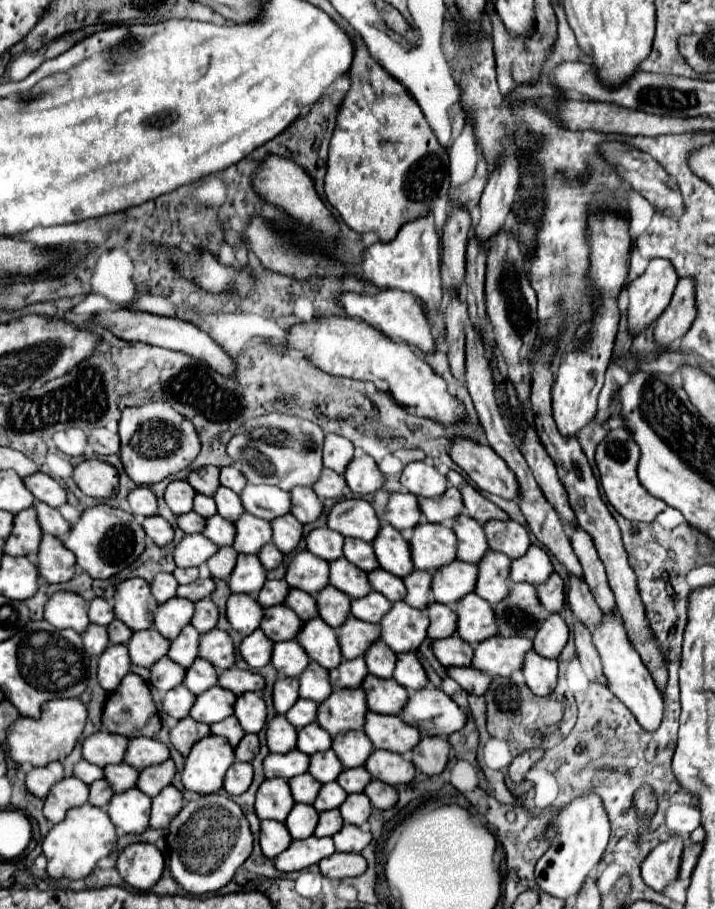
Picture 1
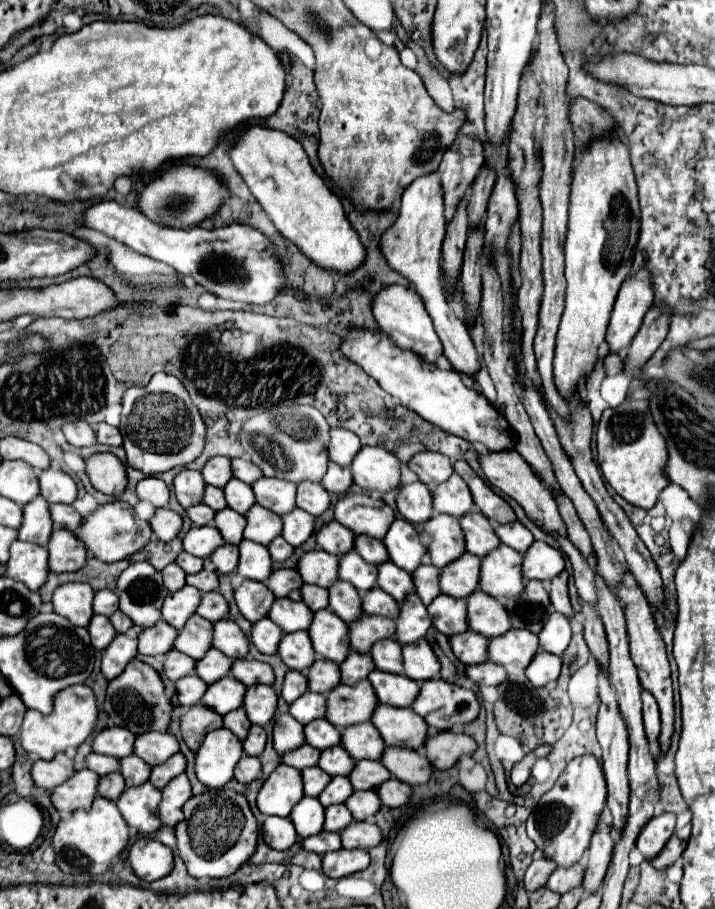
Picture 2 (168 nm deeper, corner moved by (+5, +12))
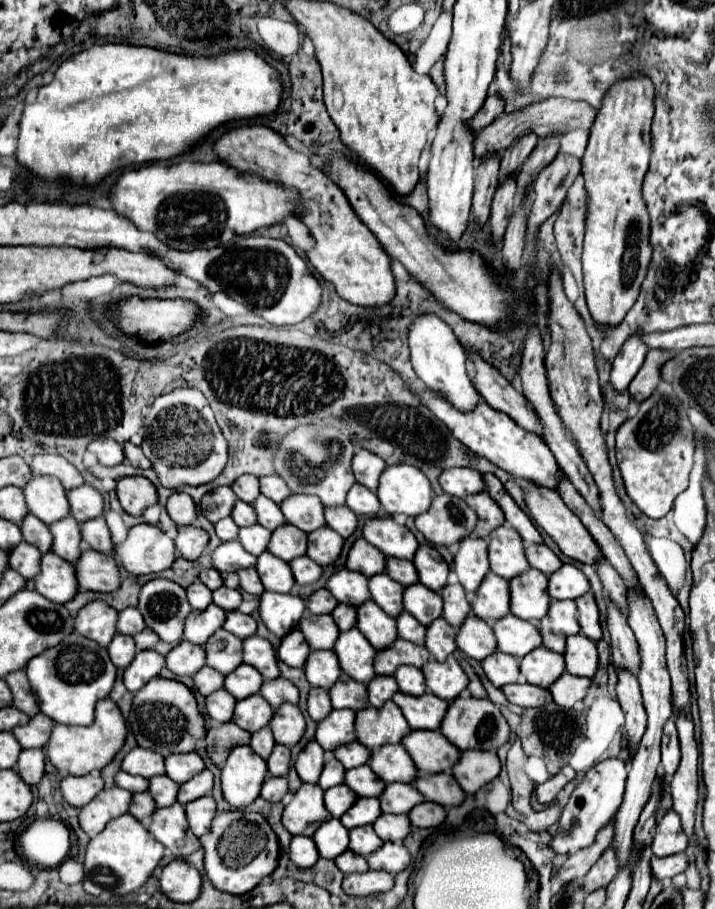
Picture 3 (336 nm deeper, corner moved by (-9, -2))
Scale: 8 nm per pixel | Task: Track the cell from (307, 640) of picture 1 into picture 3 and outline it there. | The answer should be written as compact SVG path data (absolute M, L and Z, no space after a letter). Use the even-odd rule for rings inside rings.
M357 628L341 632L333 650L339 658L341 670L347 676L355 678L361 684L367 684L375 676L375 670L371 666L375 650Z

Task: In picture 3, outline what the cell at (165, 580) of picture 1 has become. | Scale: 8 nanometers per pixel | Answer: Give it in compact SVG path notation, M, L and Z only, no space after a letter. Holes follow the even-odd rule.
M193 582L187 588L187 600L193 610L203 610L211 604L211 590L207 586L203 586L201 582Z

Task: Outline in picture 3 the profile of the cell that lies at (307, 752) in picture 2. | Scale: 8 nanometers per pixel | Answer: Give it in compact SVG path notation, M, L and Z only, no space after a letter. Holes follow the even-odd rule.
M329 756L327 762L325 762L325 768L323 768L321 776L319 776L319 786L321 786L323 790L327 790L327 788L331 788L331 786L343 784L343 772L345 772L345 768L341 766L341 762L335 760L333 756Z

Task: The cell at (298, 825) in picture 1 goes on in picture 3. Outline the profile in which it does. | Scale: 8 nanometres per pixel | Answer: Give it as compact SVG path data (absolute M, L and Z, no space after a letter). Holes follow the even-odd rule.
M331 818L331 820L325 820L313 834L313 842L317 844L317 850L323 858L329 858L333 860L335 856L339 856L341 852L347 850L349 846L349 836L347 836L347 830L345 826L337 820L337 818Z

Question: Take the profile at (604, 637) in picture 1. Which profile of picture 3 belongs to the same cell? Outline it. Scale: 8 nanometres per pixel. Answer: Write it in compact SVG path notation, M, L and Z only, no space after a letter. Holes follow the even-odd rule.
M667 720L665 728L663 728L663 740L661 740L661 764L665 768L667 778L671 778L671 774L675 774L677 764L679 764L679 740L677 740L677 730L675 730L675 722Z

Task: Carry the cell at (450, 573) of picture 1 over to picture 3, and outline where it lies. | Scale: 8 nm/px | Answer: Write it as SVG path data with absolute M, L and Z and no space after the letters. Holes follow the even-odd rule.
M487 574L471 602L475 616L491 622L509 614L509 582L497 574Z

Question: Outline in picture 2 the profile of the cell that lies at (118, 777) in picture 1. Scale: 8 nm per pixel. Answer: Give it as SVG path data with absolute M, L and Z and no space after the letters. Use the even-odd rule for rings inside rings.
M131 754L127 758L121 758L121 774L125 776L127 786L145 784L149 780L149 772L151 772L151 766L139 756Z

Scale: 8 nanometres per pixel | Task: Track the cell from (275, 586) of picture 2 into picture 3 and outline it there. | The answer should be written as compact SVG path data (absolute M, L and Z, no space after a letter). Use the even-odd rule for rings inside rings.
M325 588L313 592L313 594L307 598L307 610L309 610L311 614L329 614L335 606L337 606L337 600L335 600Z

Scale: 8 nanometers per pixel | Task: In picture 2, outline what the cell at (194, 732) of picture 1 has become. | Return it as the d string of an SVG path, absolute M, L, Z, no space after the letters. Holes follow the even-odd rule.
M197 704L193 706L183 718L181 718L181 734L183 734L183 740L185 744L197 752L197 748L201 746L201 740L207 736L207 732L211 730L217 730L223 726L223 718L205 708L203 704Z

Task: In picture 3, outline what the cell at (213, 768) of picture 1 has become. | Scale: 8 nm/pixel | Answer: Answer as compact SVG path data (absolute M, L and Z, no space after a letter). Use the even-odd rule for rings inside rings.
M235 746L221 768L221 790L233 808L249 806L261 790L267 764L249 746Z

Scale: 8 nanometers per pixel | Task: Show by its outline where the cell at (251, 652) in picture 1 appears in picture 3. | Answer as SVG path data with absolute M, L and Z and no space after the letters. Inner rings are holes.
M293 630L291 634L287 634L281 640L277 656L281 662L285 662L291 668L303 668L303 662L307 660L309 652L311 652L311 648L307 646L303 634L299 634L299 630Z

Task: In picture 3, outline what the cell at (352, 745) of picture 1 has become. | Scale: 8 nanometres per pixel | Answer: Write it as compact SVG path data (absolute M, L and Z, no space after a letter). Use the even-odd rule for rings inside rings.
M385 744L379 750L373 750L369 766L383 782L411 782L417 774L415 764L407 758L407 750L399 744Z

